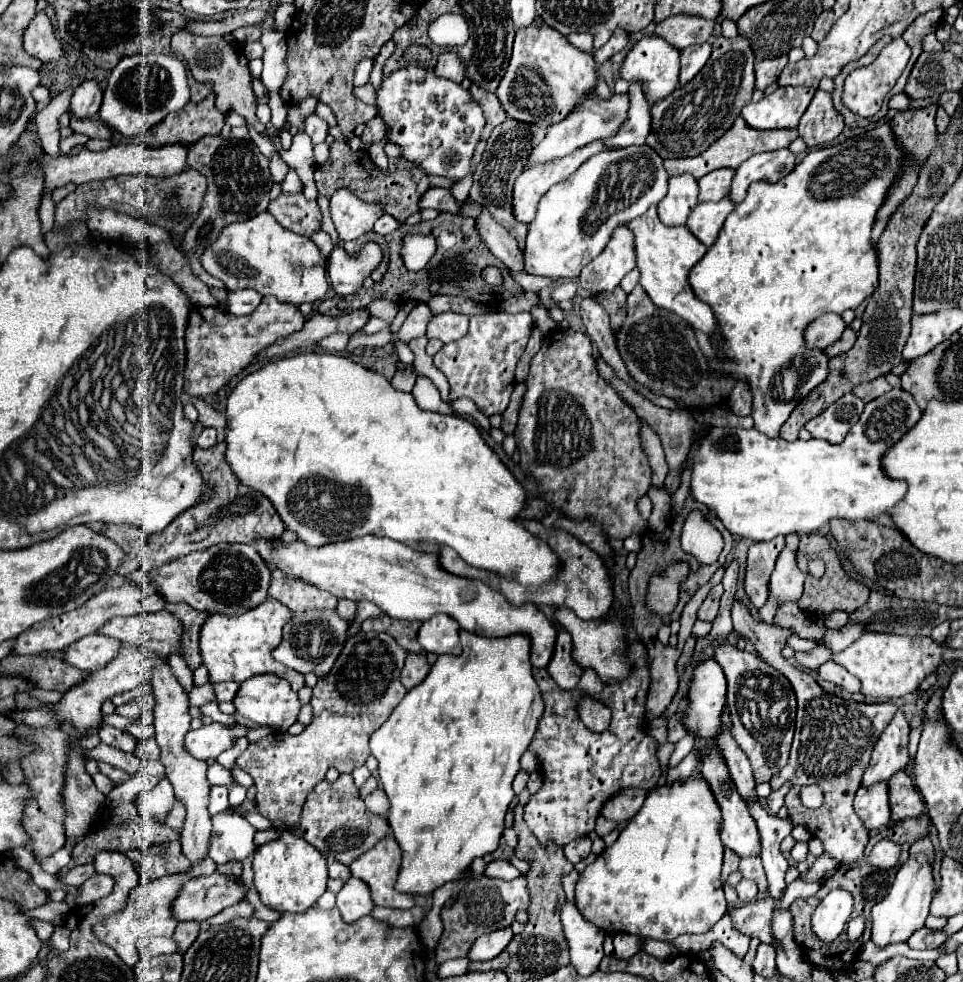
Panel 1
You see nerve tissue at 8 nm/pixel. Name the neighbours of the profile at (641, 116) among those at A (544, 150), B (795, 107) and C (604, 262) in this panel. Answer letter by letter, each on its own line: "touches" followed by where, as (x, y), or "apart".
A: touches (622, 121)
B: apart
C: apart

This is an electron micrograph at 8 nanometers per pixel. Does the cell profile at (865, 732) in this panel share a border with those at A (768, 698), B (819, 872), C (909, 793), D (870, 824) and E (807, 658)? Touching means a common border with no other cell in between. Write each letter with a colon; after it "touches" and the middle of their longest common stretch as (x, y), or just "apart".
A: touches (795, 712)
B: touches (832, 857)
C: apart
D: touches (857, 814)
E: touches (802, 667)

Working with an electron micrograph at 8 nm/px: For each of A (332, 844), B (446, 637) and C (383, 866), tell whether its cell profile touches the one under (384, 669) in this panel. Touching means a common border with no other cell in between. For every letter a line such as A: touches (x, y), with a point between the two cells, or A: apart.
A: touches (305, 800)
B: apart
C: apart

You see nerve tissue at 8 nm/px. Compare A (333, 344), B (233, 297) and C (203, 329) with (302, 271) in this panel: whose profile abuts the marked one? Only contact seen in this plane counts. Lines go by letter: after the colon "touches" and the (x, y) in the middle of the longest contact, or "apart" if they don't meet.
A: apart
B: touches (247, 288)
C: touches (281, 300)

